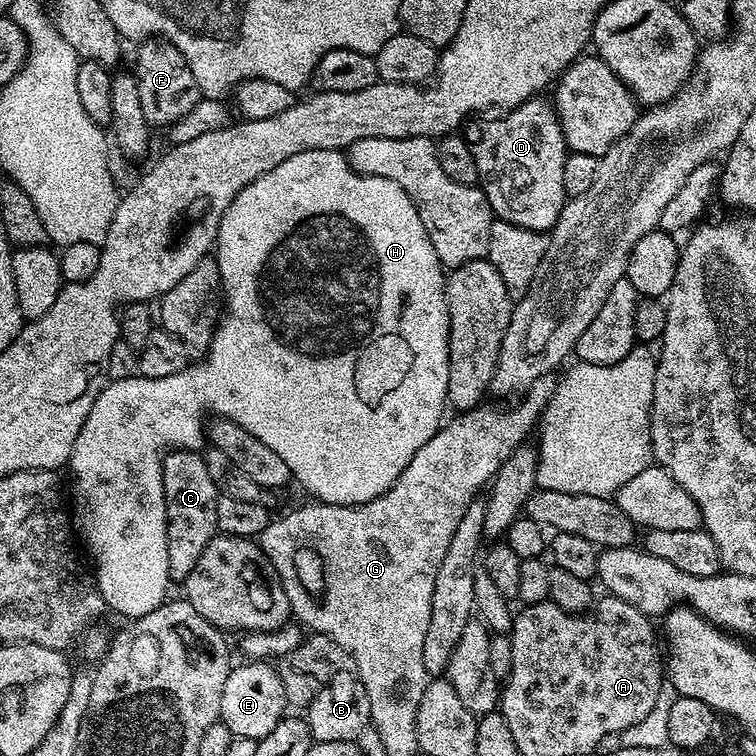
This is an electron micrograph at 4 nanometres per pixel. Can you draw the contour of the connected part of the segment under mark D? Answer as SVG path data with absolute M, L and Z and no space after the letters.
M544 98L527 100L511 112L505 112L495 118L469 119L463 125L462 132L474 154L474 163L478 165L479 187L484 189L493 213L499 219L522 226L526 230L547 233L555 228L566 203L562 186L562 166L570 154L570 149L564 143L555 107L549 101L547 104L540 99Z

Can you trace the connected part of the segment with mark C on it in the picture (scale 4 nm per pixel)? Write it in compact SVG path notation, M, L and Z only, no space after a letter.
M173 450L164 458L162 486L168 515L168 579L173 585L183 585L184 579L198 566L202 550L218 535L216 498L218 485L210 478L206 462L199 451Z

